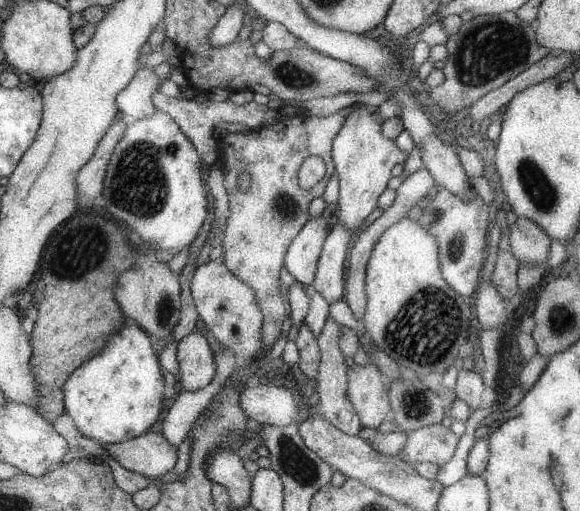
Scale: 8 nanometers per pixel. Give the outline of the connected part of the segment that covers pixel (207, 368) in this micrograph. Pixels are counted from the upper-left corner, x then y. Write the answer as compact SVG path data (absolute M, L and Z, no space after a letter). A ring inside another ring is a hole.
M196 331L177 342L175 363L178 366L177 380L185 392L201 390L215 374L212 351L203 335Z

